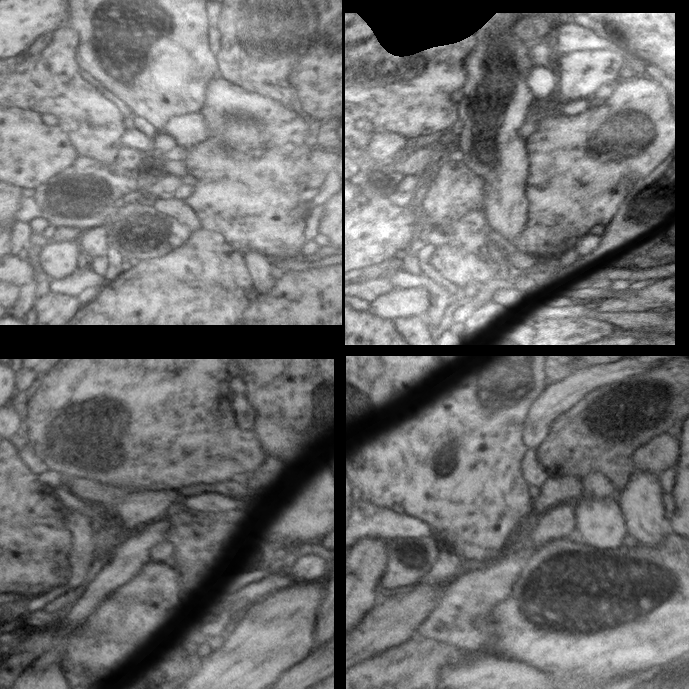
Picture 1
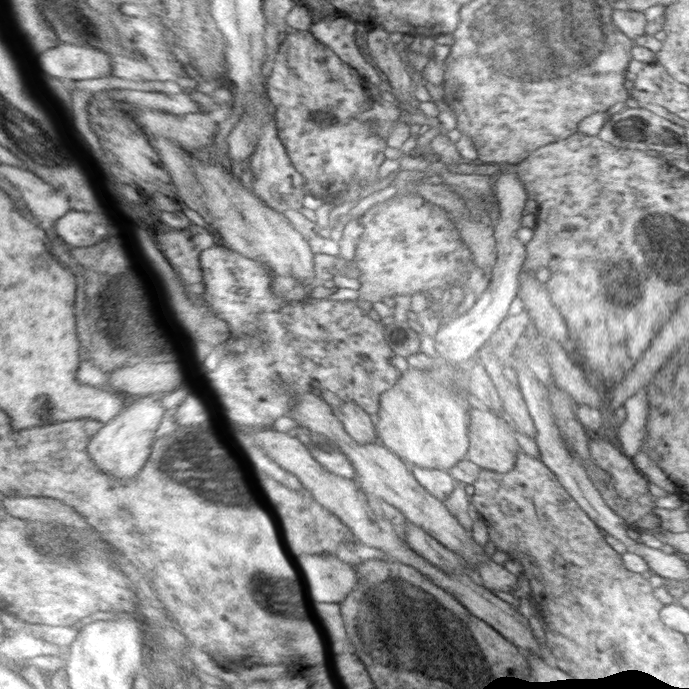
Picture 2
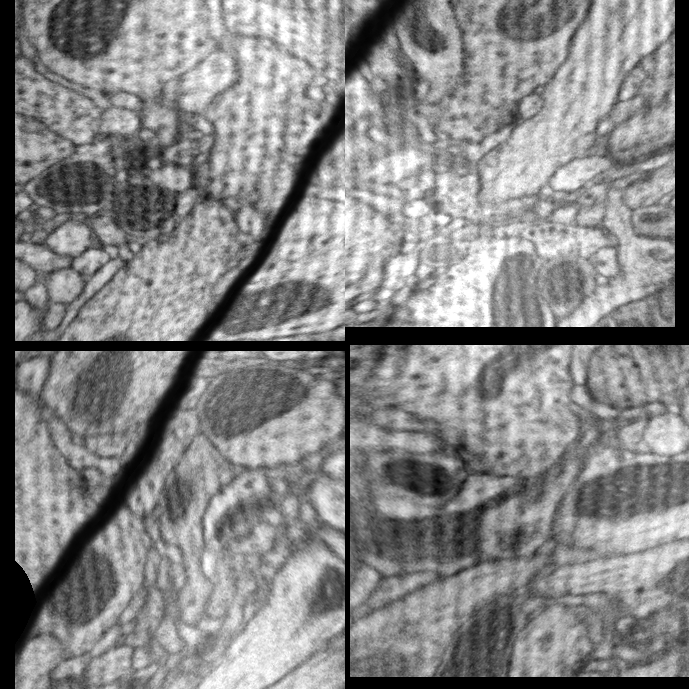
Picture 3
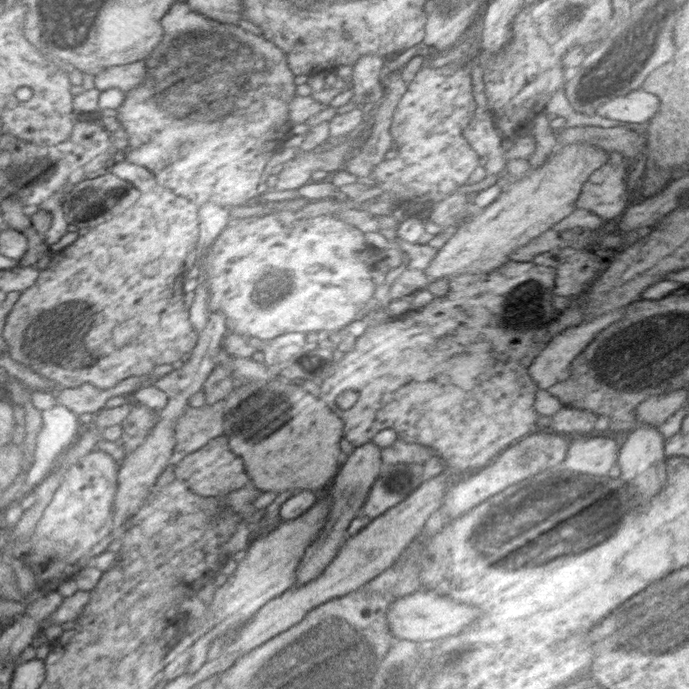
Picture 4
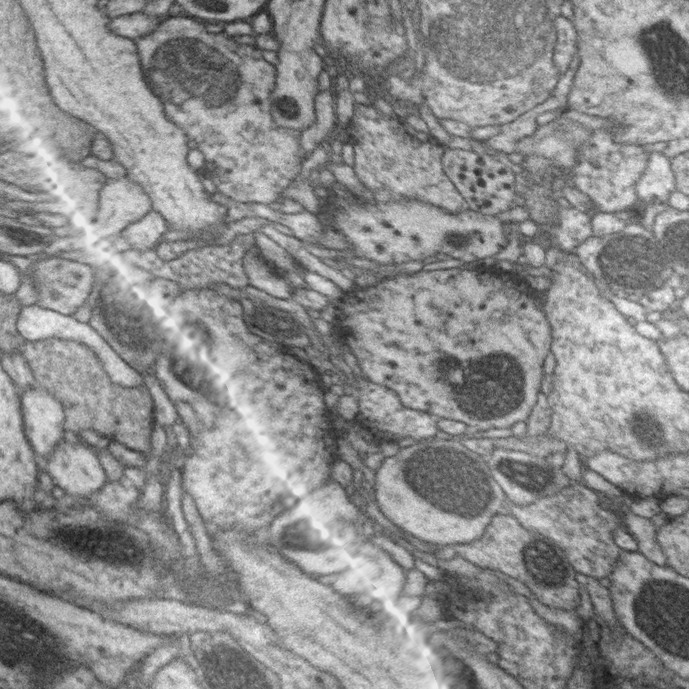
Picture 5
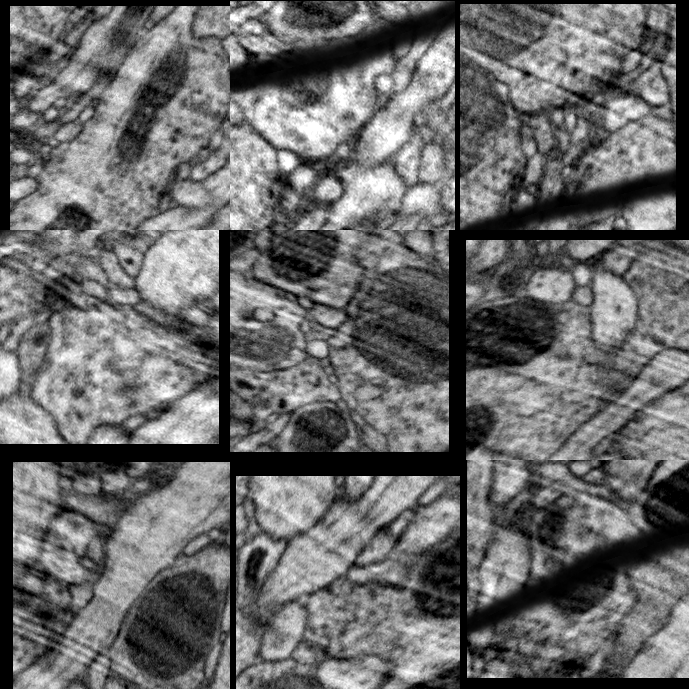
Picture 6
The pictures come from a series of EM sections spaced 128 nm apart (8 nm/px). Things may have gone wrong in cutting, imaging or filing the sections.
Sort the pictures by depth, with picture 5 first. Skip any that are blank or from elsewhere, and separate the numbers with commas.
5, 3, 1, 4, 2, 6

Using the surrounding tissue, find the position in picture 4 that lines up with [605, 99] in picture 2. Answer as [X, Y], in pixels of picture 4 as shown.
[135, 159]

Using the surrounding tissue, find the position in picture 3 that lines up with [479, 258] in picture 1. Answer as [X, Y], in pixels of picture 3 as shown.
[433, 135]

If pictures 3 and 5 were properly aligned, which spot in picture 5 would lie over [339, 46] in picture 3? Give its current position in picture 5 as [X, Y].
[451, 100]

